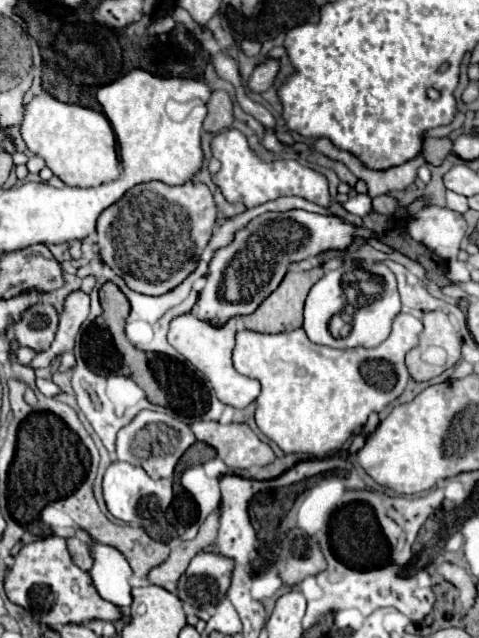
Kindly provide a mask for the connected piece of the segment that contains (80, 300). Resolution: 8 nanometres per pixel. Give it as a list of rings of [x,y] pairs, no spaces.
[[[80,289],[74,291],[66,299],[66,305],[64,305],[64,311],[60,315],[60,325],[58,325],[58,331],[56,331],[54,343],[46,351],[38,353],[30,365],[34,369],[46,367],[46,365],[50,365],[50,361],[54,357],[58,357],[58,355],[62,355],[66,351],[72,351],[76,333],[78,333],[80,325],[84,323],[84,319],[88,317],[88,311],[90,311],[90,297],[86,293],[82,293]]]

